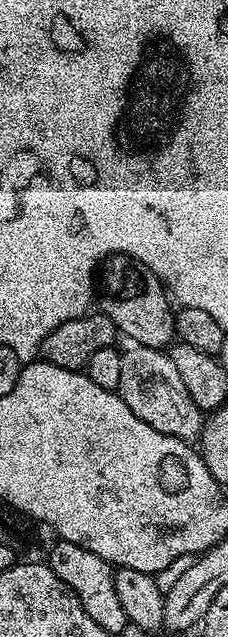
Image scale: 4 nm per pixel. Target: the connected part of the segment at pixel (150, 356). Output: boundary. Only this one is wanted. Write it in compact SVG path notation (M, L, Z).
M137 344L131 347L130 351L127 349L122 355L120 384L116 393L122 397L124 404L128 404L128 408L132 408L132 412L136 412L140 420L144 420L144 424L152 424L156 432L164 432L182 442L197 443L202 436L204 412L192 400L192 396L188 396L188 388L184 388L184 380L180 380L180 372L176 372L176 364L172 364L169 353L165 349L153 350Z

